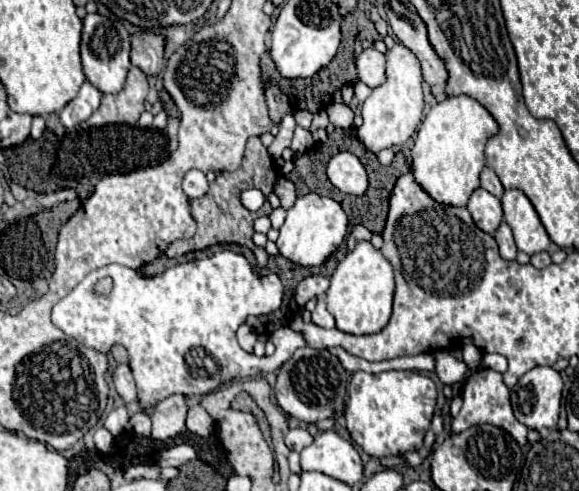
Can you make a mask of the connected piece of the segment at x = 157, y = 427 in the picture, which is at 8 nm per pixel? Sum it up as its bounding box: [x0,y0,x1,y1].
[150,395,186,441]

